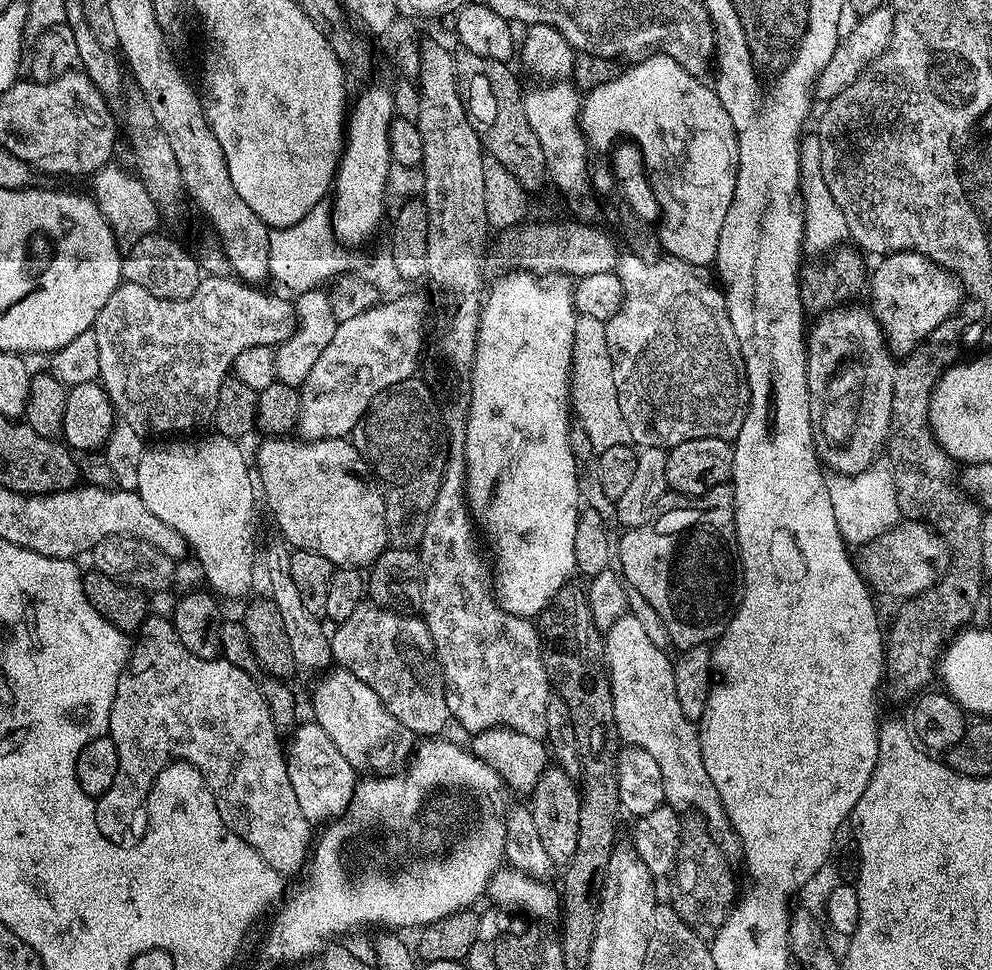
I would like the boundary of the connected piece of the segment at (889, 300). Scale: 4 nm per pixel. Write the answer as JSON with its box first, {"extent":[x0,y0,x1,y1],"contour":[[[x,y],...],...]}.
{"extent":[870,251,962,358],"contour":[[[914,251],[890,252],[879,261],[876,269],[871,269],[870,284],[872,280],[872,304],[870,311],[880,323],[884,331],[884,340],[893,357],[903,358],[912,353],[918,345],[922,344],[927,336],[938,326],[957,315],[962,304],[962,289],[959,280],[944,268],[940,268],[932,260],[927,260],[922,254]]]}

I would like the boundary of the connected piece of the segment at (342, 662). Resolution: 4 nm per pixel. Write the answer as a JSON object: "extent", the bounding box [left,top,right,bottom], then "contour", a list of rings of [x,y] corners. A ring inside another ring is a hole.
{"extent":[331,602,450,738],"contour":[[[365,602],[350,614],[341,624],[335,625],[331,633],[332,659],[341,668],[347,668],[374,694],[378,694],[380,701],[410,730],[420,738],[436,738],[447,724],[450,724],[448,707],[446,706],[446,690],[444,689],[444,670],[440,666],[440,660],[436,656],[436,647],[430,638],[430,630],[424,624],[423,619],[416,614],[405,614],[400,610],[382,608],[379,604]]]}

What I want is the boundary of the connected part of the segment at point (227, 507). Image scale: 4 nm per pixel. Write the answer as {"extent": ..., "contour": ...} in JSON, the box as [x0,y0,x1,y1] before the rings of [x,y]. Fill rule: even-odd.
{"extent":[138,434,258,596],"contour":[[[211,434],[205,440],[176,438],[173,444],[149,447],[138,466],[138,486],[142,502],[154,518],[162,518],[166,526],[178,530],[189,549],[200,559],[200,568],[208,579],[207,587],[224,596],[244,596],[252,584],[252,567],[256,564],[256,532],[252,529],[252,503],[258,500],[250,460],[244,457],[237,441],[231,436]]]}

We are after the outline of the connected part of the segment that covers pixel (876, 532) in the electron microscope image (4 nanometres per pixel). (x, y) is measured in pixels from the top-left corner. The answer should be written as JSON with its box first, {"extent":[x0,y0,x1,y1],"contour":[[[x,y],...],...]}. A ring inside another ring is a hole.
{"extent":[827,462,901,546],"contour":[[[877,462],[853,476],[829,475],[827,481],[830,506],[834,506],[834,522],[838,522],[838,530],[849,545],[863,546],[901,523],[891,464]]]}

